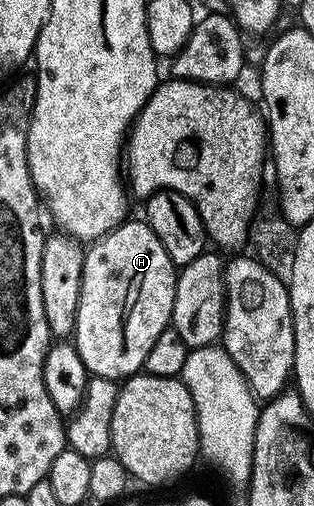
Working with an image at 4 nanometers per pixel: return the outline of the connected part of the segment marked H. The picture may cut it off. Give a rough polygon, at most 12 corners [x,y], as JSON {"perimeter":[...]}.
{"perimeter":[[142,219],[85,250],[72,344],[121,382],[171,328],[178,269]]}

